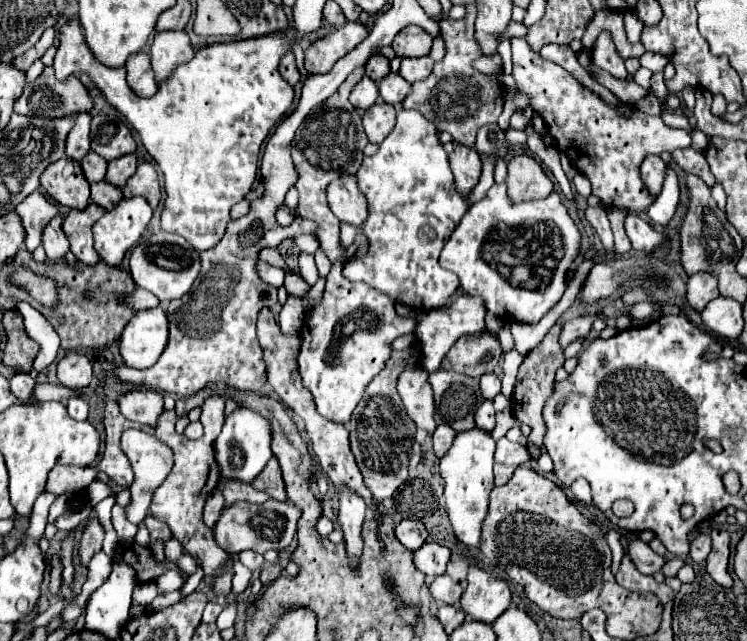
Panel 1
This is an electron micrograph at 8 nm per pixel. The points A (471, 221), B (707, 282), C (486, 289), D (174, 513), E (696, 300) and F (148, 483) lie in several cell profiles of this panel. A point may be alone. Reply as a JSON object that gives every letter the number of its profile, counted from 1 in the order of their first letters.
{"A":1,"B":2,"C":1,"D":3,"E":2,"F":4}

